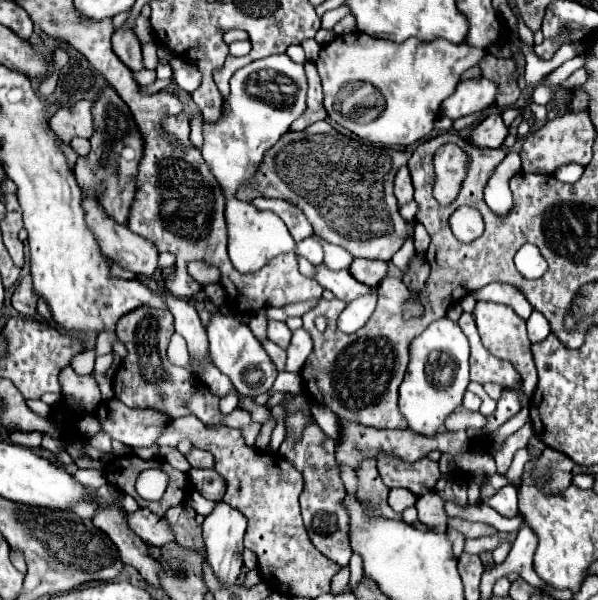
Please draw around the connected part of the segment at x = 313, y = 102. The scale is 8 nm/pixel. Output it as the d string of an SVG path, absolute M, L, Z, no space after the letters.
M306 62L304 68L306 68L306 74L308 74L308 108L302 114L302 118L298 118L292 124L290 130L304 130L310 124L318 122L318 120L324 120L328 116L324 106L322 106L322 86L320 86L320 76L316 72L314 62Z

